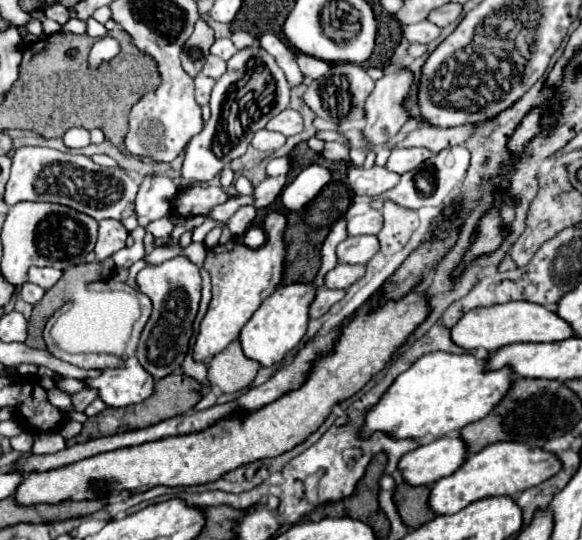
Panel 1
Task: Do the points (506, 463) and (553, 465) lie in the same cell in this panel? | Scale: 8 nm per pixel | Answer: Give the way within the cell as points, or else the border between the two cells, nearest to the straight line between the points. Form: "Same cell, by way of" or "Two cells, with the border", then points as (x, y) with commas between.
Same cell, by way of (529, 466)

